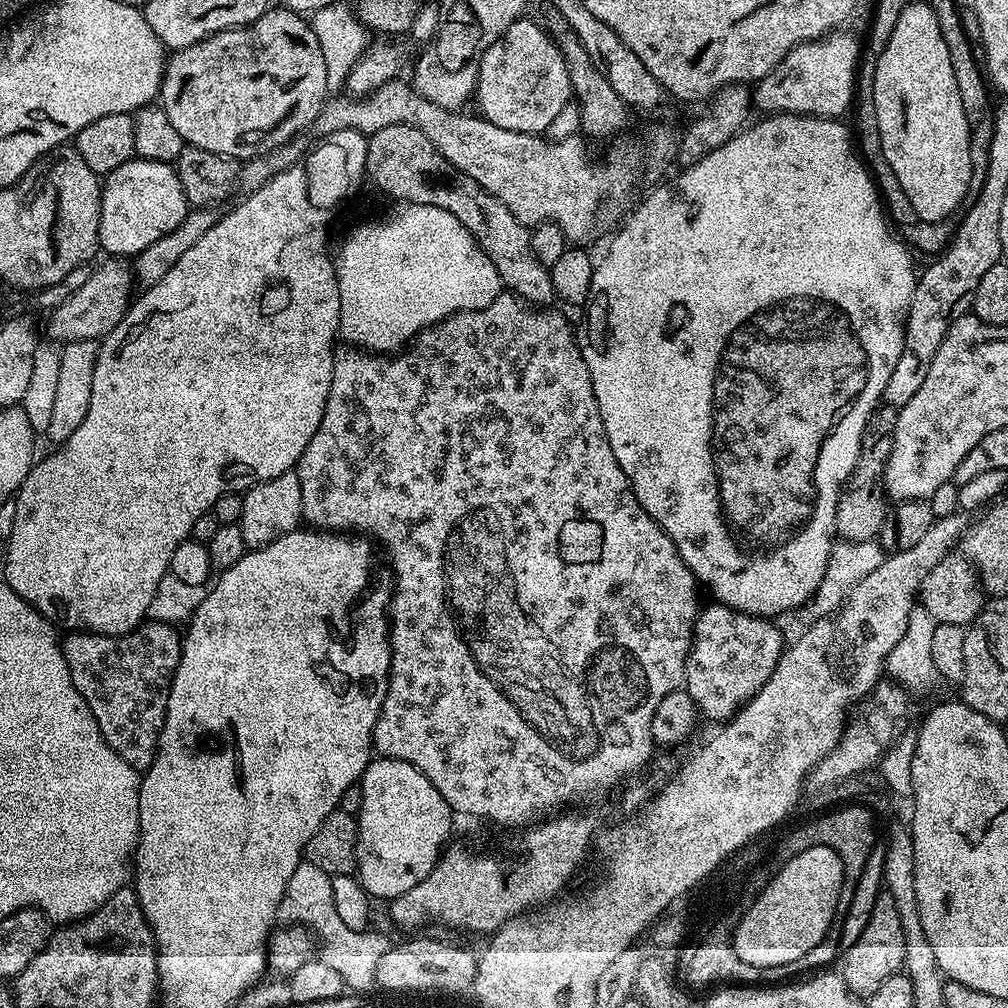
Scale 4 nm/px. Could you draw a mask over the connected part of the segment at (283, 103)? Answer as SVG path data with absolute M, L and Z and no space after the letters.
M272 6L262 14L262 18L258 18L249 27L231 28L225 32L214 34L194 46L175 49L167 57L164 65L164 77L160 83L158 104L159 107L163 108L166 118L170 118L170 126L174 126L174 130L178 130L178 134L184 139L185 145L210 150L210 154L227 156L237 162L247 162L257 156L266 156L281 147L282 141L285 139L285 137L283 138L284 124L292 123L297 124L300 128L311 129L315 125L316 119L319 118L329 96L325 59L322 58L321 47L318 44L318 38L315 37L311 23L299 12L291 12L289 8Z

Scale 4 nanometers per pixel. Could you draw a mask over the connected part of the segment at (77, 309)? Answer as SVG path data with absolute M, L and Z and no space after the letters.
M108 258L105 261L96 269L93 267L89 271L88 280L82 282L82 286L73 288L58 307L51 309L49 316L52 317L48 320L49 341L60 346L83 340L99 342L110 330L114 330L114 326L118 326L118 322L122 322L134 296L134 268L124 258Z

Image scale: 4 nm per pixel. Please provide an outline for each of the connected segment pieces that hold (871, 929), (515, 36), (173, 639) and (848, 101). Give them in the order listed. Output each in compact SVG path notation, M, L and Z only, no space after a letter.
M887 890L881 891L881 896L872 904L868 912L868 921L864 929L856 936L852 945L845 947L842 952L844 969L842 975L846 986L853 996L867 998L886 982L886 978L897 975L903 969L906 958L906 938L902 930L902 918L898 916L898 905Z
M521 18L513 22L480 57L480 69L478 70L478 82L474 93L475 103L480 103L479 115L485 120L494 122L494 126L502 126L502 130L514 130L515 132L530 132L533 134L547 133L550 122L554 122L555 116L573 99L570 86L570 74L566 74L566 62L558 50L558 46L552 41L543 27L540 28L529 18Z
M145 622L132 632L121 636L99 636L97 632L72 630L63 637L66 666L70 666L70 678L82 694L102 738L122 758L137 770L147 770L156 758L156 747L160 732L164 728L168 691L180 661L181 633L171 623Z
M848 30L830 32L818 40L805 40L804 43L790 49L786 58L782 58L782 62L778 62L778 66L774 66L770 74L755 81L755 107L757 109L760 107L761 113L764 114L789 112L795 116L843 117L843 112L853 107L854 97L857 95L858 65L861 55L862 47L860 48L859 42L848 33Z

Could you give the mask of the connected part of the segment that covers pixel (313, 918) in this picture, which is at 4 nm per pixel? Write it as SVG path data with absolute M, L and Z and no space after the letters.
M308 861L300 862L290 882L286 882L286 894L282 894L278 920L284 926L307 928L319 941L319 960L326 962L326 966L337 971L353 993L367 994L366 992L371 988L377 987L376 971L380 954L388 951L390 941L380 932L372 932L373 930L355 932L342 923L342 918L338 918L334 907L332 877L328 876L324 870L320 870L318 866Z

